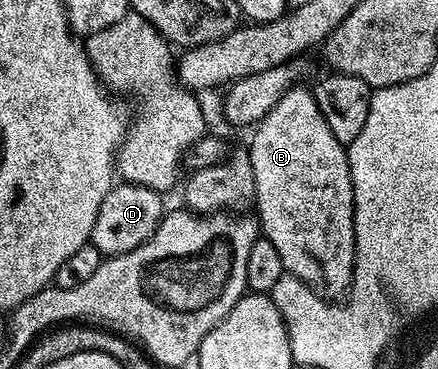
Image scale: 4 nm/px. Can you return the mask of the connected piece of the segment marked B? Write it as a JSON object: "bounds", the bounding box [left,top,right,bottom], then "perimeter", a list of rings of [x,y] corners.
{"bounds":[247,88,355,299],"perimeter":[[[312,88],[288,89],[271,107],[271,111],[252,130],[253,142],[247,145],[255,175],[255,212],[260,232],[279,251],[285,271],[326,298],[337,299],[348,294],[353,283],[355,259],[355,223],[353,222],[353,184],[346,146],[331,135],[319,103],[315,103]]]}

